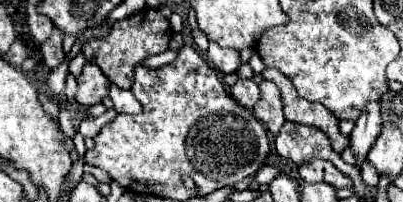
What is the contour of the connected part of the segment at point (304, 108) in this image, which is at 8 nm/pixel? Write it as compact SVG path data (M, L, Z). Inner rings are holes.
M265 69L263 79L273 81L279 87L281 101L283 101L283 113L287 121L309 125L309 127L319 127L329 137L335 153L343 153L349 147L349 137L339 131L339 119L335 119L335 115L331 115L331 111L327 111L323 105L301 99L293 83L281 71Z

